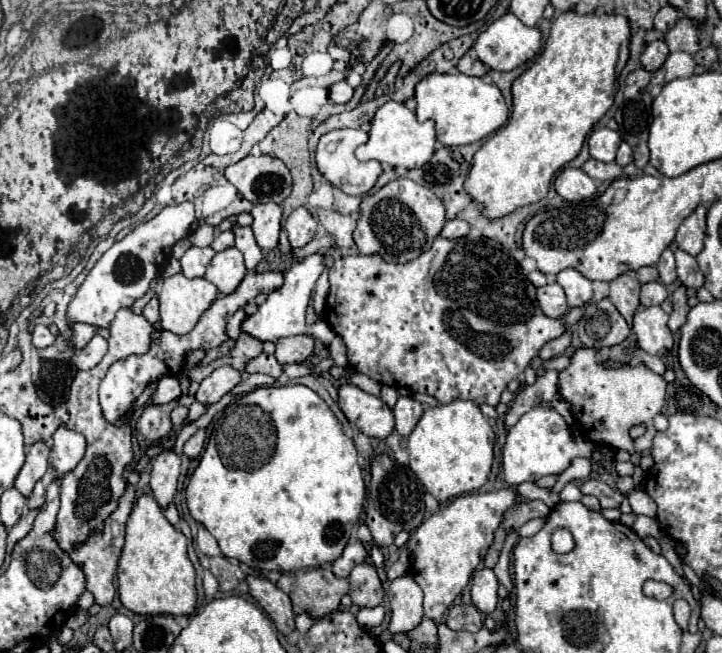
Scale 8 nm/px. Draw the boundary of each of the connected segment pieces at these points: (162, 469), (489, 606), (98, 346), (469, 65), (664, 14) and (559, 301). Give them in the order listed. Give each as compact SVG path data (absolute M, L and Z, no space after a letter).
M173 449L157 455L151 461L151 489L161 509L167 509L177 493L179 467L181 467L181 459L179 455L173 453Z
M477 569L473 573L473 585L471 585L471 599L475 603L475 607L483 613L493 613L497 603L499 603L499 595L497 595L497 587L499 581L493 573L493 569Z
M95 335L85 349L77 351L73 361L77 365L77 369L93 369L107 353L107 339L103 339L101 335Z
M463 55L457 63L457 71L459 73L465 73L465 75L473 75L473 77L481 77L487 73L487 67L481 63L481 61L475 61L471 59L469 55Z
M667 5L667 7L663 7L663 9L655 15L655 29L667 33L667 31L677 23L677 19L679 19L677 9L673 9L673 7Z
M547 283L545 287L539 287L537 301L539 301L543 313L549 317L563 317L569 311L563 287L559 283Z

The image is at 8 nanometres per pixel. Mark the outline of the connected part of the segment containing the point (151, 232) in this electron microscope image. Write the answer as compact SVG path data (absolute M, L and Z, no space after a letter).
M185 201L179 205L165 207L151 221L137 225L127 237L115 241L115 245L89 271L89 275L77 289L75 297L71 299L67 307L69 325L73 327L75 323L85 323L109 329L119 309L131 307L139 297L143 297L149 291L151 281L159 277L159 267L165 263L165 257L169 259L171 247L191 233L193 223L195 223L193 203Z

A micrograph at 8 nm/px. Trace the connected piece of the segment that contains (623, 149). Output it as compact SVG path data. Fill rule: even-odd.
M621 143L621 147L619 147L619 151L617 151L617 159L615 159L621 167L625 167L625 165L629 165L629 163L633 163L633 151L631 151L631 147L627 145L627 143Z

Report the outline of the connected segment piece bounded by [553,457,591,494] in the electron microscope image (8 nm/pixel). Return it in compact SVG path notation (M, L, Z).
M575 457L571 461L571 465L559 475L557 485L553 487L553 491L559 494L565 483L569 483L569 481L583 481L583 479L589 479L589 475L591 475L591 459L587 459L587 457Z

